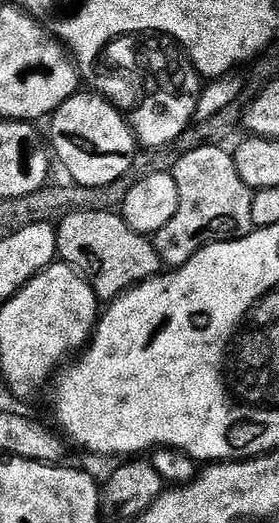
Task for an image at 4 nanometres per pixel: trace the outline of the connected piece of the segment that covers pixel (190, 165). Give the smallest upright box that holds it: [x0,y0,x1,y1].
[152,144,255,268]

